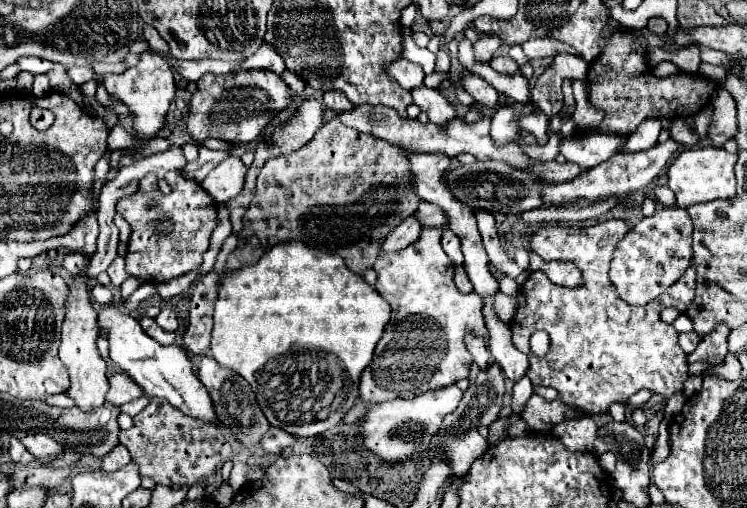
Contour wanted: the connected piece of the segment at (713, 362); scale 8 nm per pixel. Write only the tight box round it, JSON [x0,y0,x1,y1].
[688,328,730,374]

